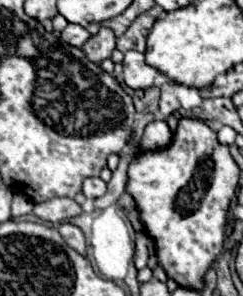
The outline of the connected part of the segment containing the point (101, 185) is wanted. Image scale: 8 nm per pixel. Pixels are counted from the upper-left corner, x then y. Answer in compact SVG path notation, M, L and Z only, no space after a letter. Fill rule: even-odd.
M89 177L89 179L83 181L83 193L85 193L85 197L97 199L97 197L101 197L105 191L107 191L107 185L105 185L105 181L99 179L99 177Z

